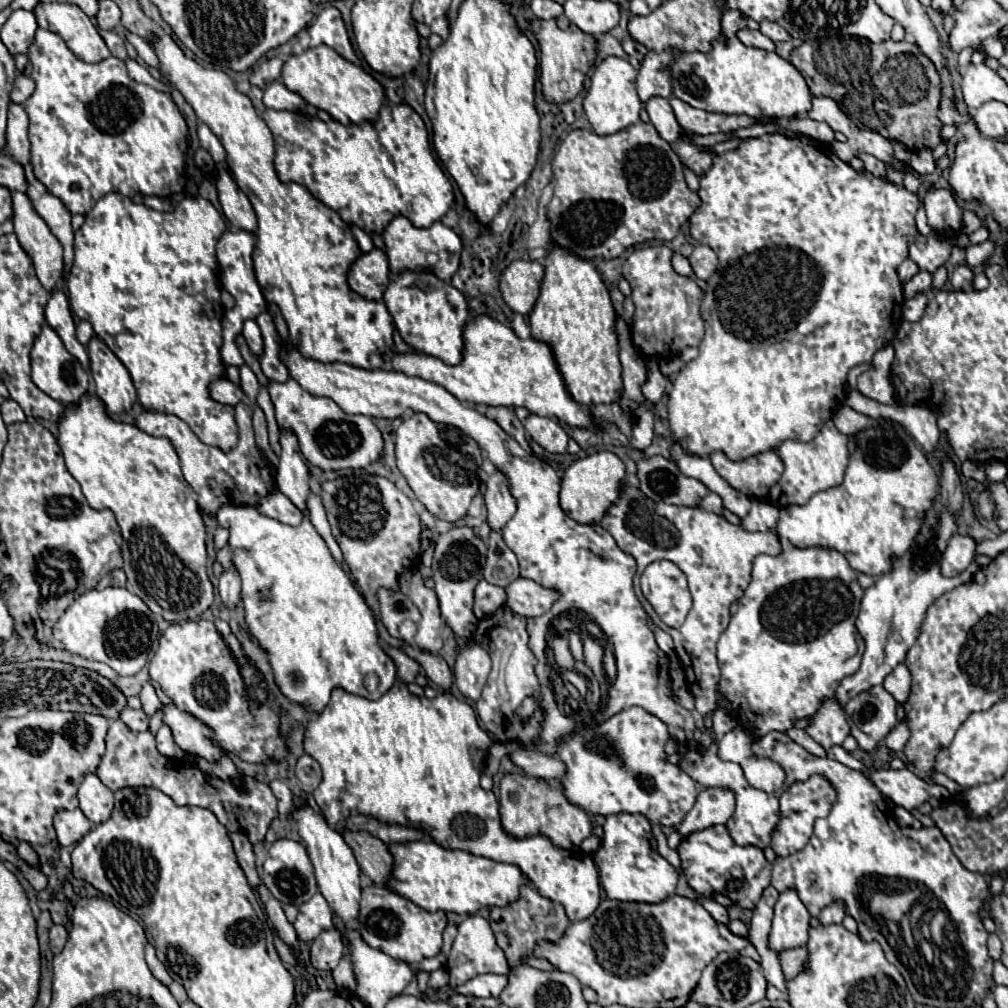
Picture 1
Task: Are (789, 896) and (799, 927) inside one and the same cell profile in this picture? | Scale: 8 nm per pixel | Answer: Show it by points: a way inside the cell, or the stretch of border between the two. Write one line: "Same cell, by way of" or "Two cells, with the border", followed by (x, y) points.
Same cell, by way of (791, 917), (793, 927)

